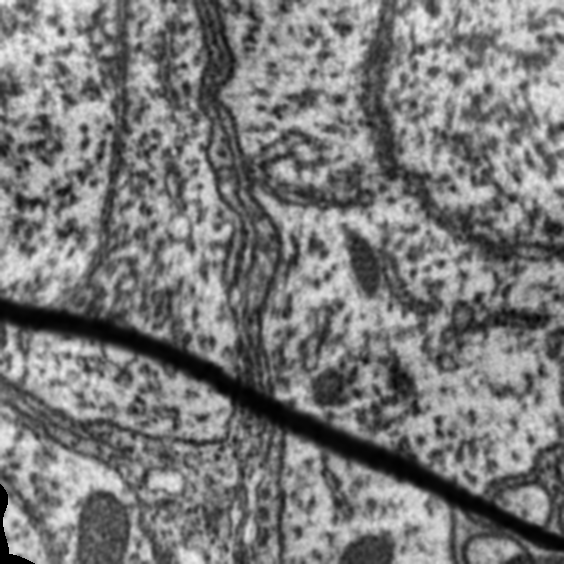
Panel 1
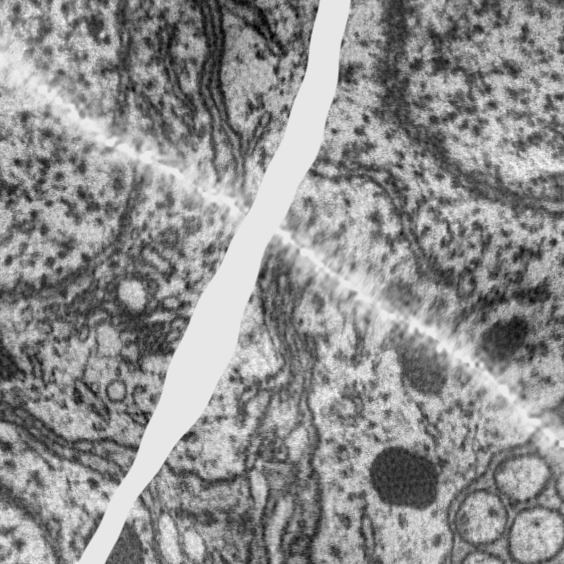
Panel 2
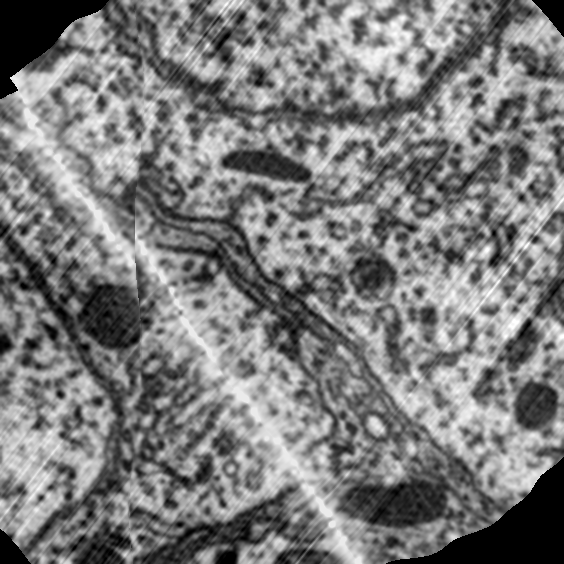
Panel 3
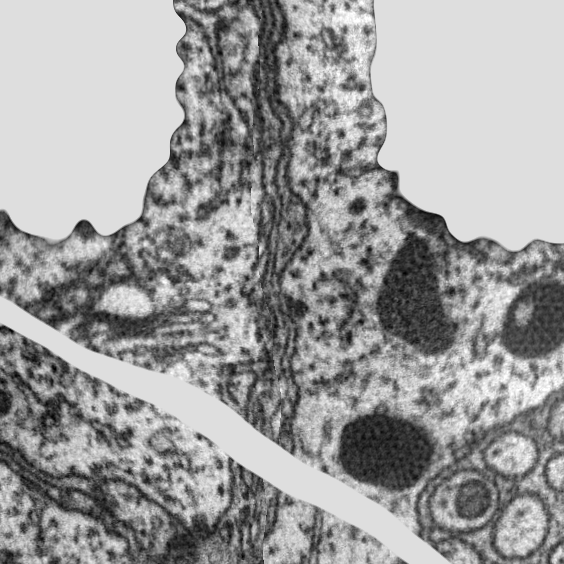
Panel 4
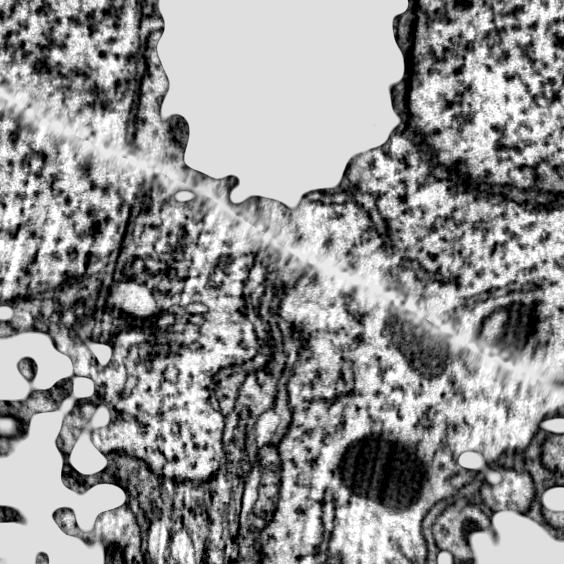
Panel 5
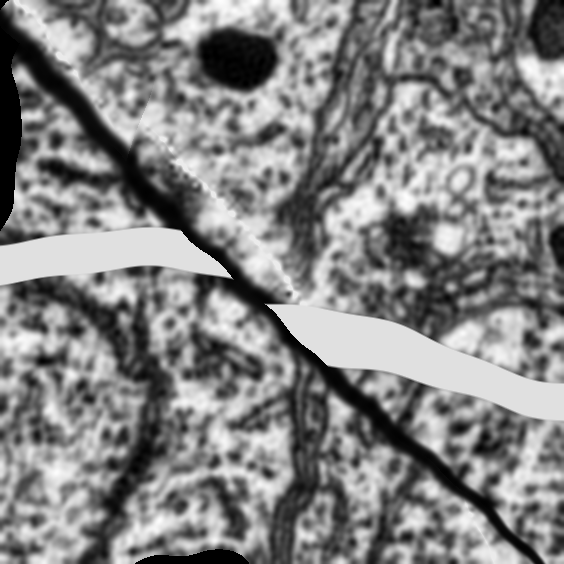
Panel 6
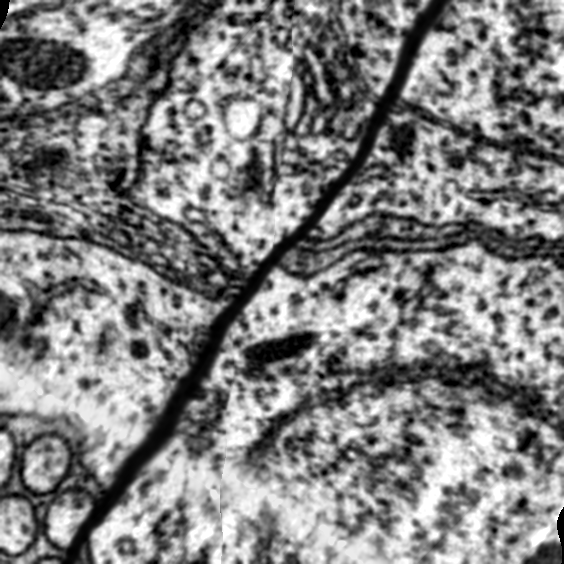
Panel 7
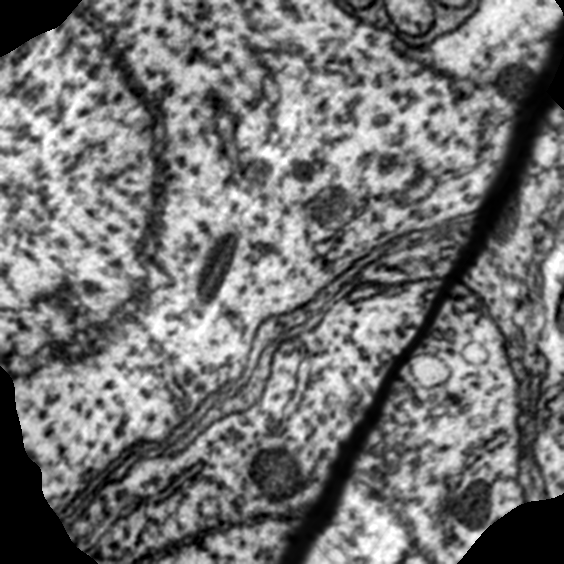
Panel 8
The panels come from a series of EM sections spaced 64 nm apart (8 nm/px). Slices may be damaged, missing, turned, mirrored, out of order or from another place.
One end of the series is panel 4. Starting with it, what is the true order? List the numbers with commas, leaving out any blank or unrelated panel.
4, 5, 2, 6, 1, 7, 8, 3

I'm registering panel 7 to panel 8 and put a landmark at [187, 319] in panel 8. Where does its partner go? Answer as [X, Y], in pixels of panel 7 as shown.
[355, 326]

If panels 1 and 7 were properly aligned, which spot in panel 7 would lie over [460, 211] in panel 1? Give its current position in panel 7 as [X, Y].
[306, 435]

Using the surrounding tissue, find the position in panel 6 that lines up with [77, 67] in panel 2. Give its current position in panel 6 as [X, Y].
[427, 543]

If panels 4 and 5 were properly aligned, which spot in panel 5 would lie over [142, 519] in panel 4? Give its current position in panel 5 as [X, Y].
[143, 495]

